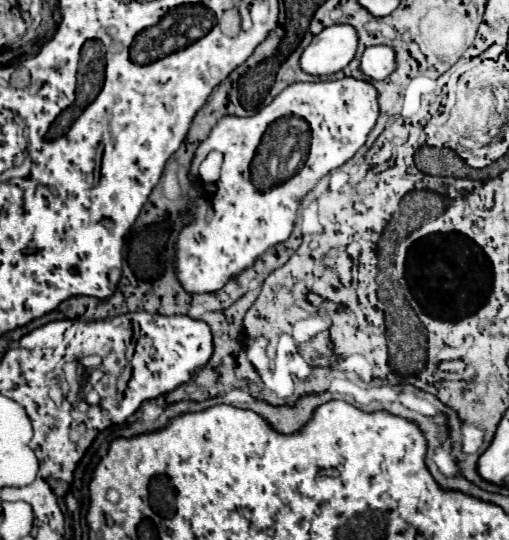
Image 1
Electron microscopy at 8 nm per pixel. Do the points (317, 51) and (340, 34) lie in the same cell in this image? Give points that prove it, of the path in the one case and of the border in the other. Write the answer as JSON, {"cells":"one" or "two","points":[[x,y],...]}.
{"cells":"one","points":[[328,46]]}

